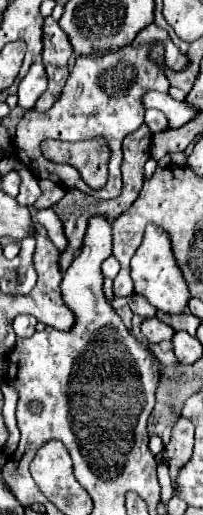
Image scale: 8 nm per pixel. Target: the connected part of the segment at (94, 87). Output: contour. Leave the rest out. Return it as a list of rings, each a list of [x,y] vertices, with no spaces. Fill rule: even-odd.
[[[148,25],[142,29],[142,37],[136,37],[132,45],[122,47],[116,53],[106,53],[106,55],[84,55],[74,59],[74,67],[70,69],[70,77],[62,89],[60,99],[44,111],[44,113],[34,113],[28,111],[22,121],[16,127],[16,153],[20,161],[38,175],[38,179],[50,179],[58,183],[60,187],[78,187],[80,191],[96,197],[96,199],[114,199],[120,195],[120,145],[122,139],[136,131],[142,121],[144,121],[144,107],[140,105],[142,93],[150,89],[158,91],[168,91],[170,83],[164,75],[164,69],[150,59],[152,43],[162,43],[164,45],[164,67],[180,71],[186,65],[186,57],[178,51],[178,47],[172,43],[166,31],[162,31],[156,25]],[[104,137],[108,147],[110,147],[110,163],[108,163],[108,183],[102,189],[92,189],[88,187],[82,179],[76,167],[68,163],[54,163],[46,159],[40,151],[40,143],[46,139],[56,139],[56,141],[86,141],[86,139],[98,139]]]

